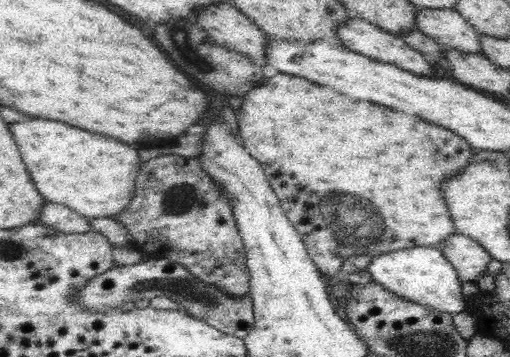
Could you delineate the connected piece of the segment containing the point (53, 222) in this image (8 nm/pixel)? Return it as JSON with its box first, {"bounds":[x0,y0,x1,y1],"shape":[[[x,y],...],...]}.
{"bounds":[37,202,93,233],"shape":[[[47,202],[41,210],[37,223],[64,233],[84,233],[93,231],[89,225],[89,218],[77,214],[74,210]]]}

